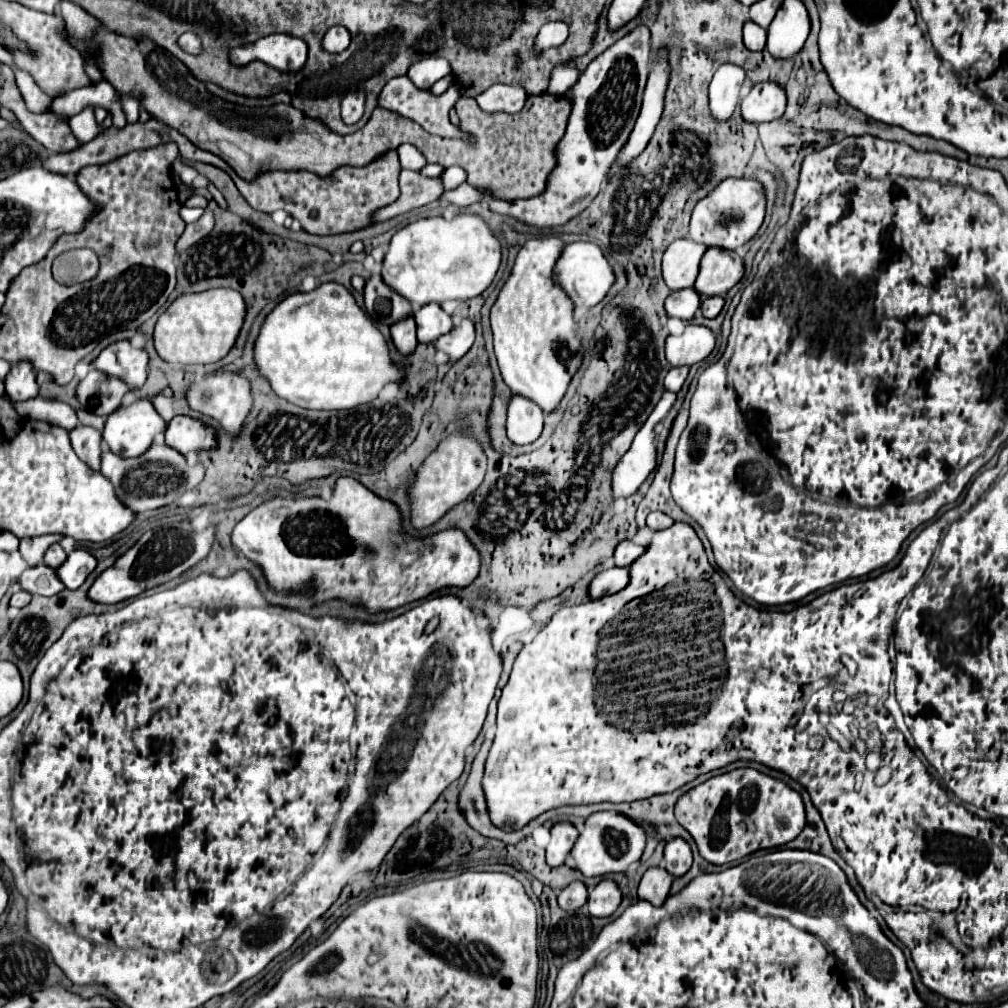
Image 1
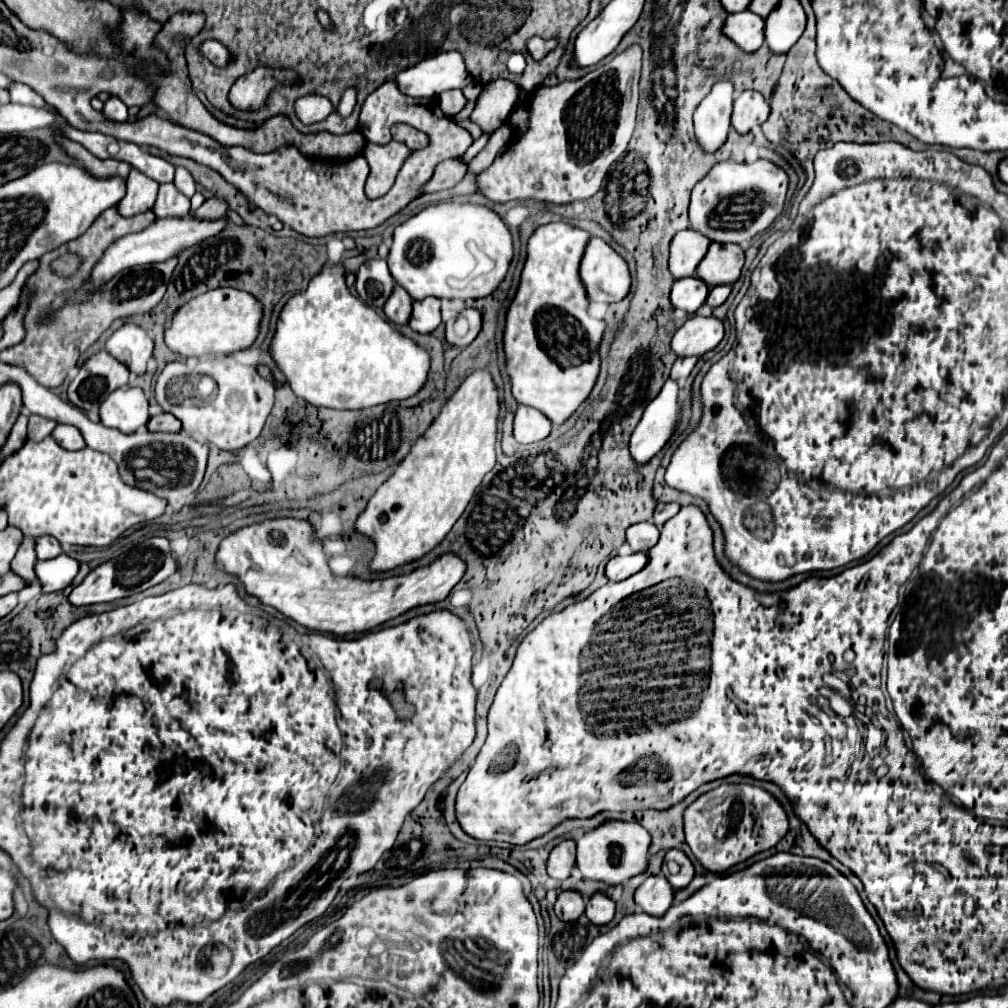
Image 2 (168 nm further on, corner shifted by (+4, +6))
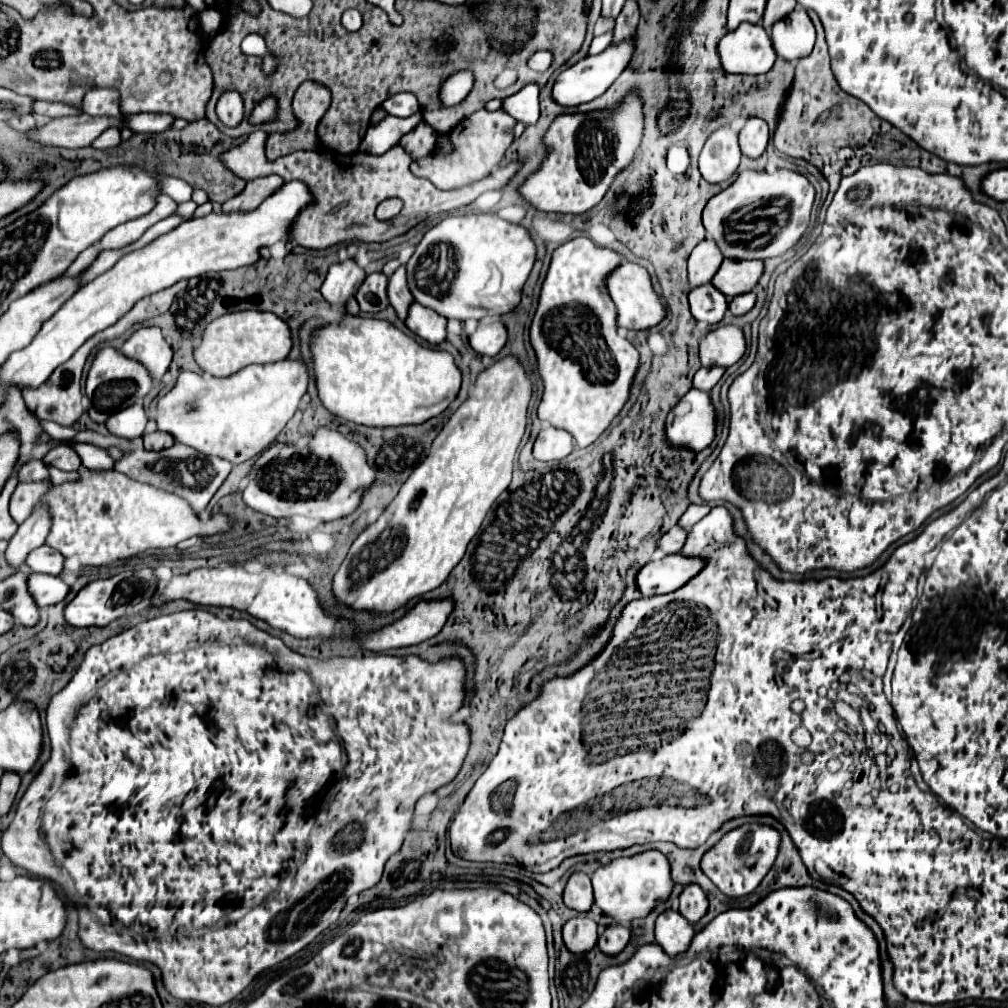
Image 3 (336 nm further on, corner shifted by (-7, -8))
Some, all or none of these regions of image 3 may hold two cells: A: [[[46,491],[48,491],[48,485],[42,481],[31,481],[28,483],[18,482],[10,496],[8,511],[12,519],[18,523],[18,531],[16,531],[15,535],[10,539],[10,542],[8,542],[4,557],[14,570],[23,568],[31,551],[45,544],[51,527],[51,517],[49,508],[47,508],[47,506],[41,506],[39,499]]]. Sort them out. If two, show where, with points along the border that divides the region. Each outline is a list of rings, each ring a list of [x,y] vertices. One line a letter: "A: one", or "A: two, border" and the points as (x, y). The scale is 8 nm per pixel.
A: two, border (38, 504), (33, 507), (30, 514), (19, 526)

